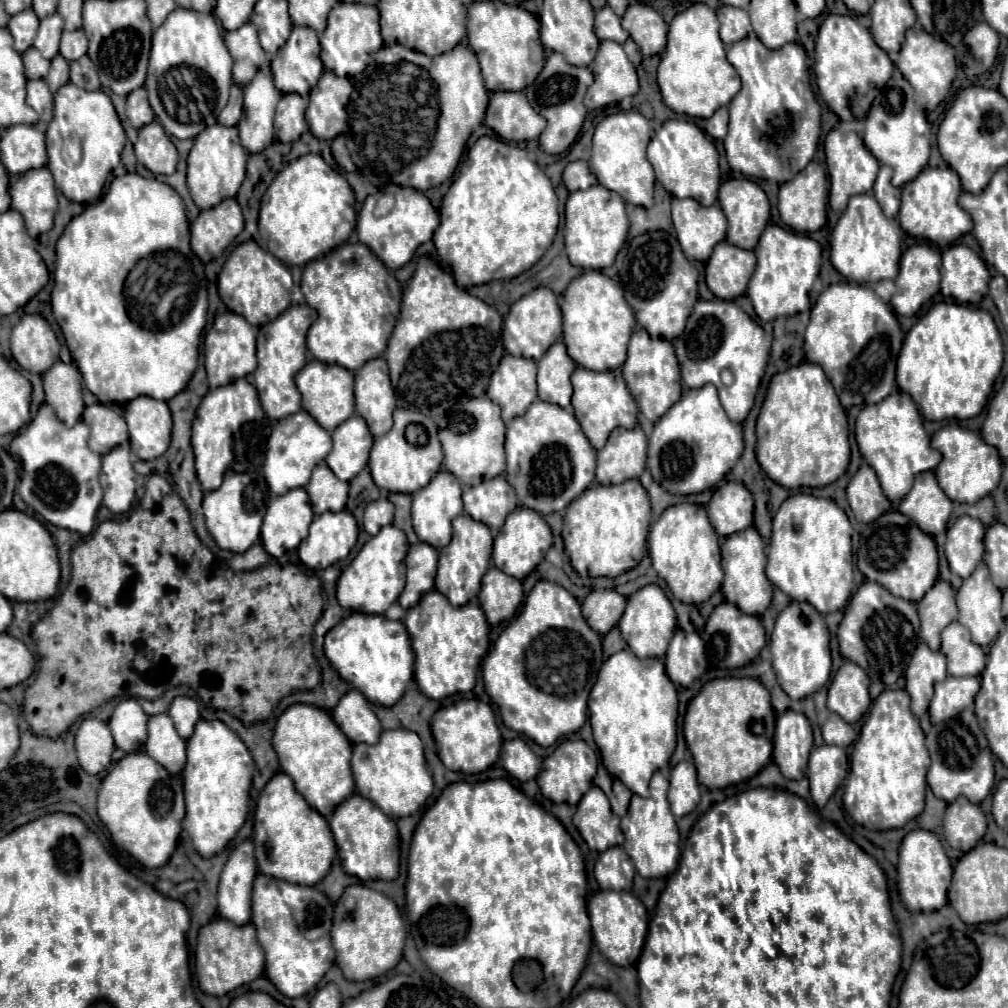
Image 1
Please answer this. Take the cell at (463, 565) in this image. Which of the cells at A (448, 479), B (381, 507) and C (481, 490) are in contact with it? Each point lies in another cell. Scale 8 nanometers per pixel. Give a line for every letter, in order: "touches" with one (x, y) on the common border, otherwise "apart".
A: touches (451, 531)
B: apart
C: touches (479, 521)

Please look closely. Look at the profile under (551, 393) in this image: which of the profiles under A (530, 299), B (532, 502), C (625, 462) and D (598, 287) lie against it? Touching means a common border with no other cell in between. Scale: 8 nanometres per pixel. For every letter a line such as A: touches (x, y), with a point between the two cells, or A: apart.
A: touches (547, 349)
B: touches (553, 403)
C: apart
D: touches (567, 353)

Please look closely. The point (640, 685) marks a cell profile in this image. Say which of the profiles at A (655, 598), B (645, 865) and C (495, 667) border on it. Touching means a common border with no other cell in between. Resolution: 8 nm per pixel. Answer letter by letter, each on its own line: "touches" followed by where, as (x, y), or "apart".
A: touches (644, 657)
B: touches (649, 786)
C: touches (591, 689)

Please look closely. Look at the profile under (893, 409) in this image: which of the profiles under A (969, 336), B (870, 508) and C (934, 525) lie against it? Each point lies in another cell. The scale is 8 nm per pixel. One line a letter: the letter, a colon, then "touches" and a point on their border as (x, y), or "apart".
A: touches (913, 401)
B: touches (880, 483)
C: touches (912, 484)

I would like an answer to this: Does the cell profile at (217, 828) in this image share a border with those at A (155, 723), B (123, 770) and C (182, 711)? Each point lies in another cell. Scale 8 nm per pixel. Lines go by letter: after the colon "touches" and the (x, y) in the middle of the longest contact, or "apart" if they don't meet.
A: touches (186, 757)
B: touches (184, 799)
C: touches (193, 730)

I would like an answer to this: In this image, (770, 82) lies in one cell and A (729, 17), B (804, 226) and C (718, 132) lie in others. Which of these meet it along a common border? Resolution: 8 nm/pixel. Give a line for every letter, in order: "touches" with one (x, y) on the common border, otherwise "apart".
A: touches (739, 39)
B: touches (796, 174)
C: touches (727, 122)

